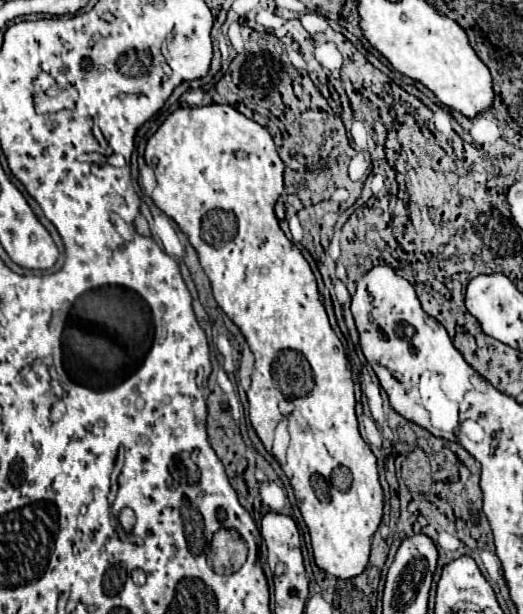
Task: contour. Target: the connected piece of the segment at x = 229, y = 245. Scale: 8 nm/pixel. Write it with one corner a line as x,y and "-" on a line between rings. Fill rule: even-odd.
212,103
204,107
180,107
170,113
158,131
148,139
144,160
156,173
156,189
152,191
152,201
176,221
180,231
186,233
190,245
200,257
204,273
210,279
216,303
242,331
250,351
254,353
254,371
250,377
252,383
248,389
248,417
266,449
272,449
272,435
280,419
280,399
295,399
295,409
290,417
291,439
286,464
282,469
294,489
294,497
304,523
308,525
316,565
338,579
360,575
368,565
372,535
382,521
384,495
378,481
376,457
358,431
352,371
346,351
328,323
328,315
324,311
322,297
318,293
316,279
308,261
302,257
300,249
284,235
274,215
274,203
284,189
284,163
278,157
270,133
230,105
-
218,209
232,213
236,219
204,219
210,211
-
338,465
348,467
352,473
352,485
348,491
332,489
328,493
330,499
320,501
310,481
312,473
328,479
332,469

